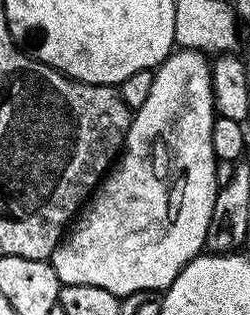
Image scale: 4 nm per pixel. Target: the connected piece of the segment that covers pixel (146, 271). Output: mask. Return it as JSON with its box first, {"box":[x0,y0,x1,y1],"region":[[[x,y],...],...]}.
{"box":[49,50,219,297],"region":[[[175,50],[163,63],[158,64],[154,71],[154,80],[148,92],[147,100],[133,112],[130,128],[126,134],[126,142],[122,144],[121,152],[116,162],[106,172],[101,183],[94,188],[81,211],[73,220],[72,226],[65,232],[64,238],[54,252],[50,254],[49,262],[56,269],[56,277],[62,285],[100,285],[100,289],[108,289],[108,293],[119,297],[135,291],[165,292],[166,288],[176,281],[176,277],[184,269],[186,263],[191,263],[195,257],[203,254],[208,237],[208,221],[212,221],[212,205],[216,205],[216,193],[219,185],[216,181],[216,165],[218,158],[212,153],[212,125],[216,118],[214,109],[214,90],[210,84],[212,63],[203,52]]]}

